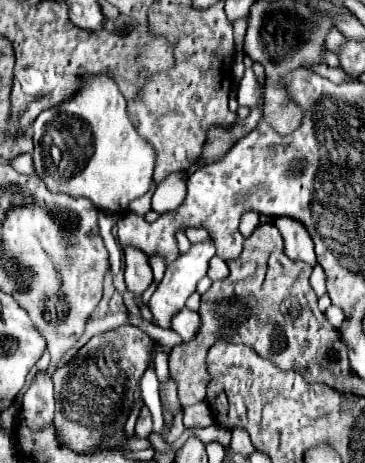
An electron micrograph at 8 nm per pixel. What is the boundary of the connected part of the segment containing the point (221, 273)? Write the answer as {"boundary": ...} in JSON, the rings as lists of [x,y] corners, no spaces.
{"boundary":[[[214,256],[214,258],[210,260],[208,276],[210,276],[210,280],[222,280],[222,278],[226,278],[226,276],[228,276],[228,266],[224,264],[224,260],[222,260],[222,258]]]}

